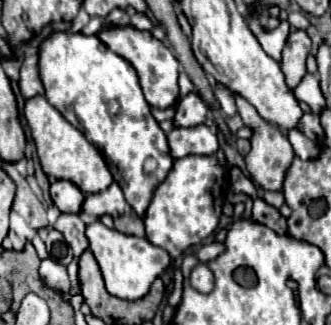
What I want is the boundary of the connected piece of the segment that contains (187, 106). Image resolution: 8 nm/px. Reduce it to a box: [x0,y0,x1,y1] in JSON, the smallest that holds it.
[173,94,209,128]

